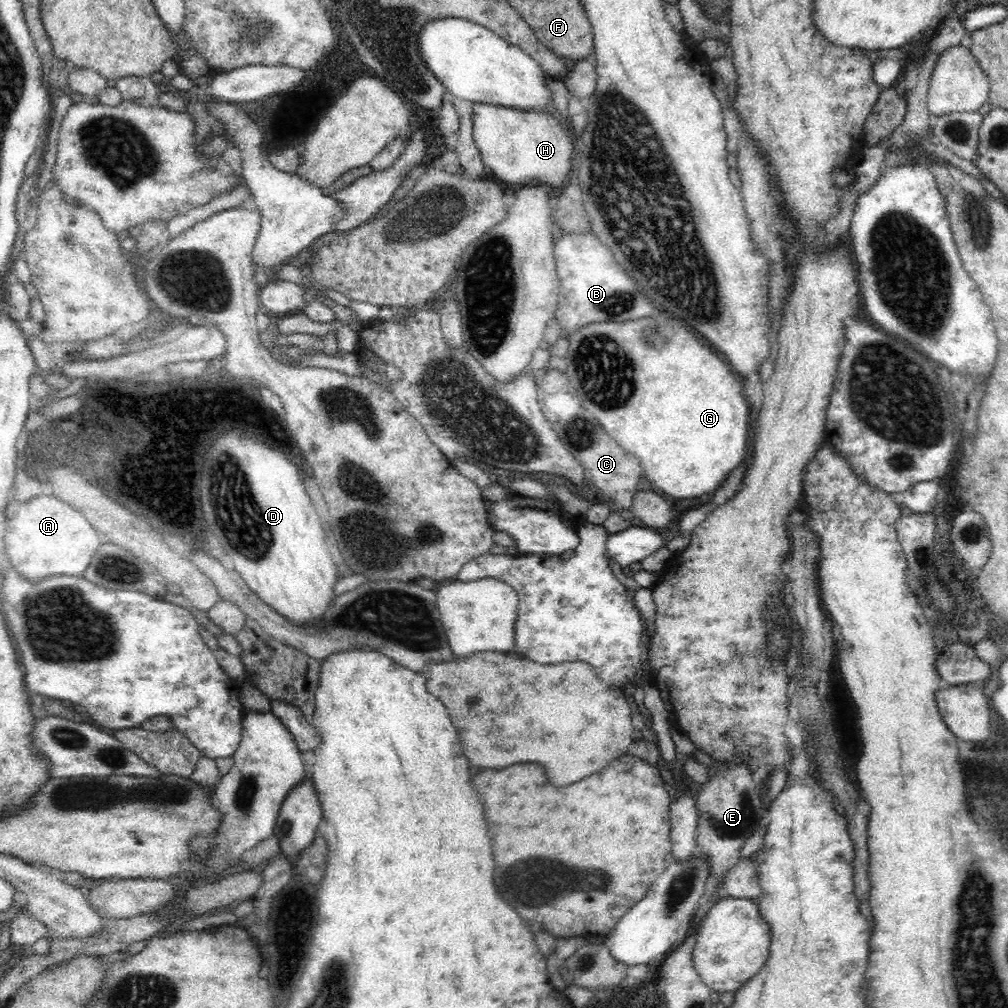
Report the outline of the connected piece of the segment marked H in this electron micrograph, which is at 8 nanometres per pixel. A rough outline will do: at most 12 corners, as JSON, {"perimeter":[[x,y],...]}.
{"perimeter":[[474,105],[483,163],[516,190],[562,190],[571,132],[556,116]]}

